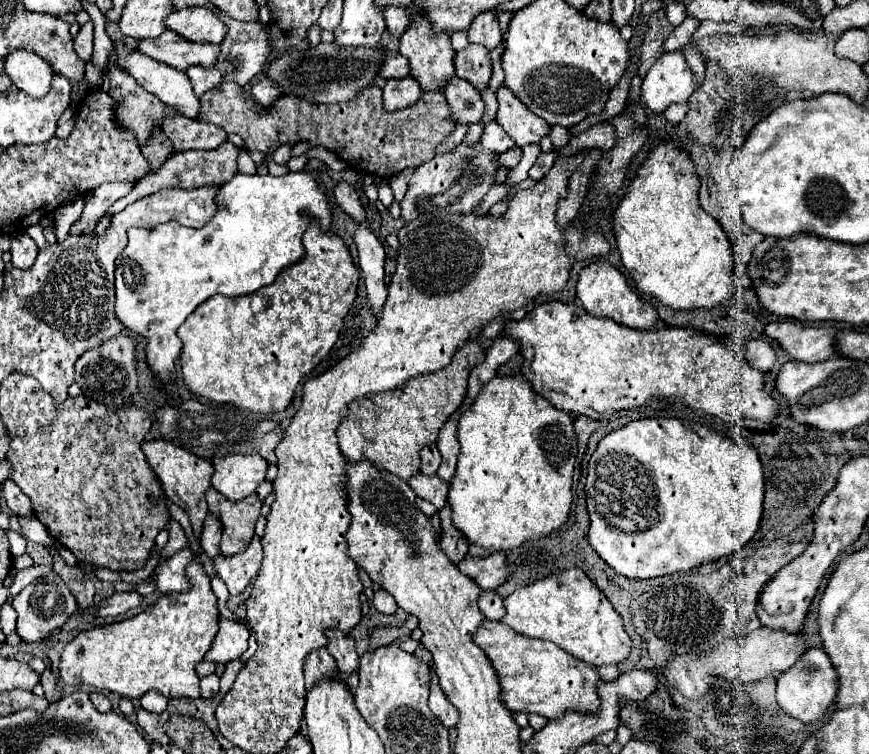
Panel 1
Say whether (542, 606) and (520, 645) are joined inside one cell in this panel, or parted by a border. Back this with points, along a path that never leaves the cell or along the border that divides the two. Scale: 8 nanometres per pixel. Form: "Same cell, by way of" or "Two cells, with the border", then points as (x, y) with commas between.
Two cells, with the border (500, 621), (502, 624), (507, 624), (510, 628), (513, 628), (514, 632), (518, 632), (518, 634), (553, 642), (576, 658)

